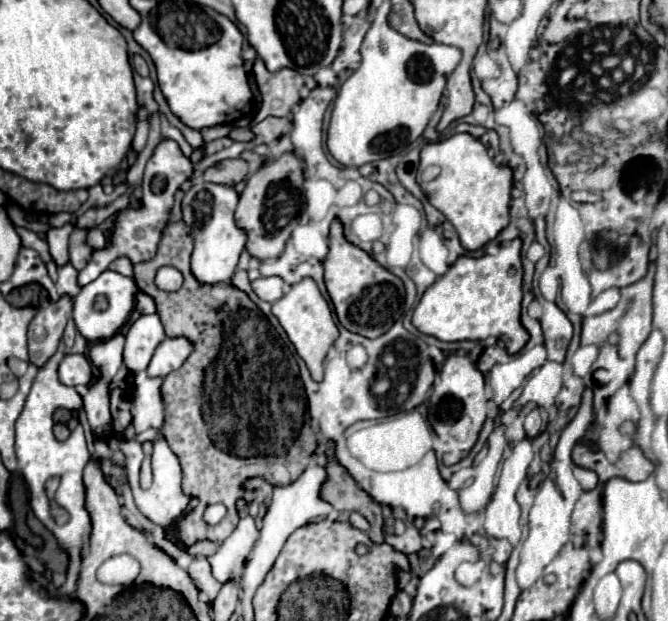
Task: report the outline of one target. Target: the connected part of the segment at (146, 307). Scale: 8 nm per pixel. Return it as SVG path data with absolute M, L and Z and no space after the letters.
M137 294L137 302L135 302L135 310L133 316L141 316L141 314L153 314L155 312L155 302L151 296L145 294Z

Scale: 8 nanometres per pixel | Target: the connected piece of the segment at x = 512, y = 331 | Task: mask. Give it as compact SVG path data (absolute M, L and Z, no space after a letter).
M519 238L501 246L497 254L485 254L481 258L459 256L447 274L439 276L421 296L413 312L413 326L443 342L485 340L495 336L505 342L509 354L517 354L529 340L529 334L519 322L521 286L523 266Z

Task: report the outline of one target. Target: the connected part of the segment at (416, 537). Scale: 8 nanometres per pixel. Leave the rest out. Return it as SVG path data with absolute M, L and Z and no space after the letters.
M409 518L405 520L405 532L403 534L395 534L395 532L385 530L385 542L403 554L413 554L413 552L419 552L423 548L421 546L421 534Z

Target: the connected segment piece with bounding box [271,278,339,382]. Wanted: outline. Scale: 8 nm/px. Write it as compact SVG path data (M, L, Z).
M303 278L301 282L289 286L285 296L281 300L273 302L271 310L277 316L277 320L281 322L283 330L289 336L289 340L293 342L297 354L305 360L305 364L307 364L307 368L311 372L311 378L315 382L321 382L323 380L323 360L325 360L325 354L331 348L331 344L337 340L339 330L337 330L337 326L333 322L331 308L327 304L327 300L321 296L317 284L311 278Z

